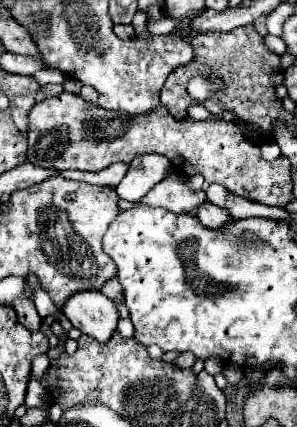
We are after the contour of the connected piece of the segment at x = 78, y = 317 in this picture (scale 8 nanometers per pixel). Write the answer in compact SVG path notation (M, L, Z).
M101 291L75 293L63 307L65 317L81 333L93 337L99 343L107 343L117 331L119 311L111 299Z

